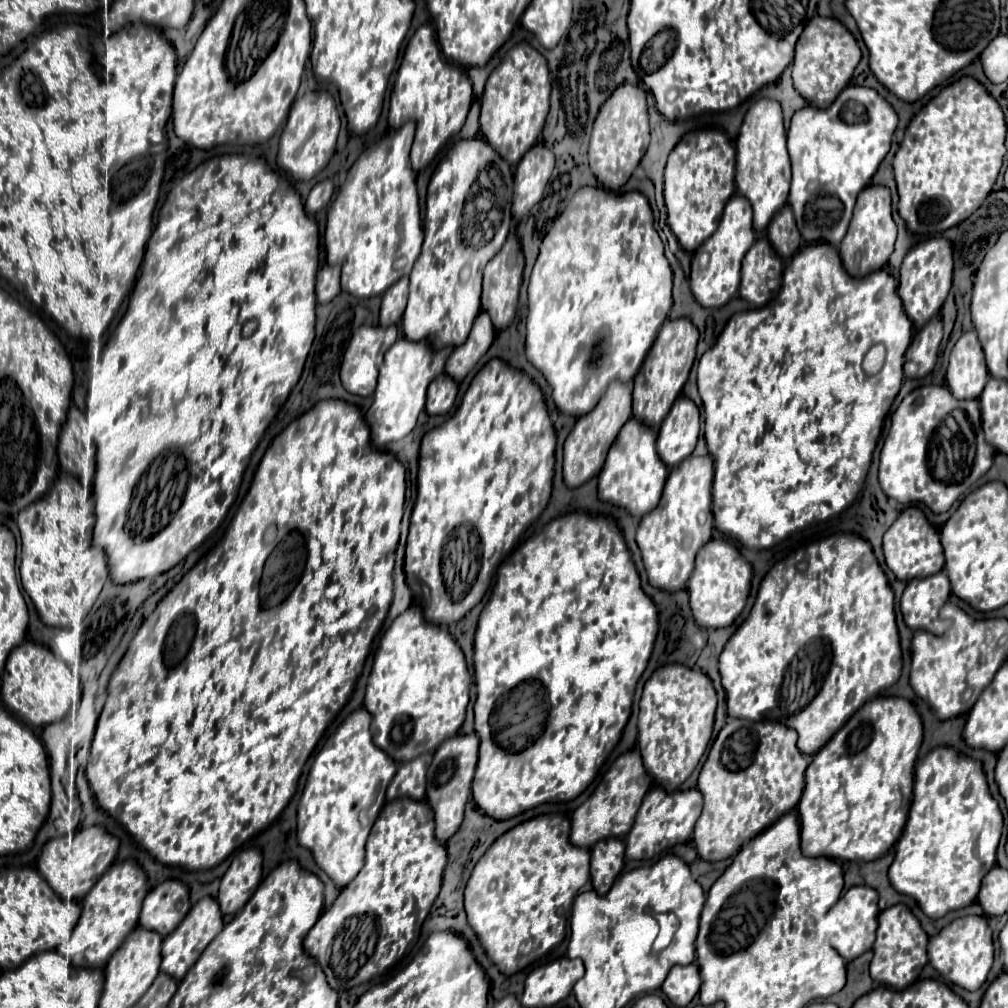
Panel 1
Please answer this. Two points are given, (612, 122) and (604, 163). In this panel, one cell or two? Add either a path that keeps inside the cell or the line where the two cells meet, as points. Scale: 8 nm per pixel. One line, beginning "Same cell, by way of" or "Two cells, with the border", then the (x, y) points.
Same cell, by way of (606, 158)

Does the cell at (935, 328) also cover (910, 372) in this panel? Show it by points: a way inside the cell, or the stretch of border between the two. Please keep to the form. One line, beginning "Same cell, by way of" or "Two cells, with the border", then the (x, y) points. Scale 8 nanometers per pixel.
Same cell, by way of (929, 360), (917, 374)

